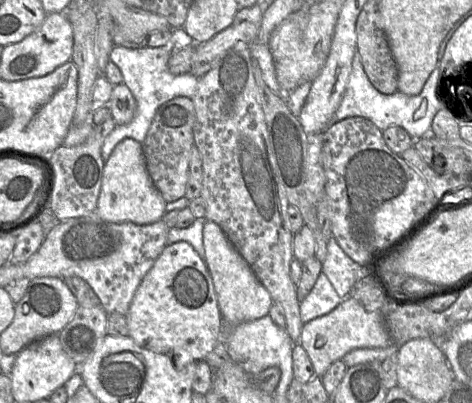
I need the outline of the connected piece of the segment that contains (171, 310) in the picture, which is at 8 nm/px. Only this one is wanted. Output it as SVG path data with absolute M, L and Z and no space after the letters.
M185 241L166 245L138 286L125 315L129 337L140 347L169 355L176 369L188 362L204 361L221 339L222 316L219 311L214 285L205 261Z

